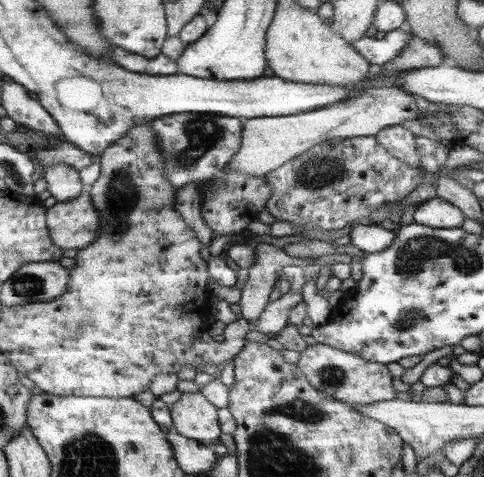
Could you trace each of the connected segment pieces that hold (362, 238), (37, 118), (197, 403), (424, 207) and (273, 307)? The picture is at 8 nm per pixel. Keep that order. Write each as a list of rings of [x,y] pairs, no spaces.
[[[355,221],[349,235],[350,242],[368,255],[389,248],[397,233],[397,229],[390,225],[368,225]]]
[[[14,82],[3,83],[2,107],[6,109],[6,116],[18,124],[42,132],[43,135],[51,134],[59,141],[63,140],[63,134],[54,116],[41,104],[40,98],[35,100],[29,91],[21,84]]]
[[[199,391],[183,392],[181,398],[171,405],[176,431],[214,449],[219,436],[224,433],[218,419],[219,409]]]
[[[439,196],[415,206],[413,215],[415,223],[431,228],[461,228],[465,217],[458,206]]]
[[[295,290],[287,292],[285,296],[271,301],[266,311],[261,314],[261,318],[250,329],[263,332],[265,334],[277,334],[287,326],[290,320],[291,311],[304,300],[304,294],[299,294]]]

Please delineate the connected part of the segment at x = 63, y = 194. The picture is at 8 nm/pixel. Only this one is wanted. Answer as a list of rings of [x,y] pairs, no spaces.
[[[52,164],[43,172],[47,189],[57,202],[79,198],[85,189],[80,171],[66,164]]]

